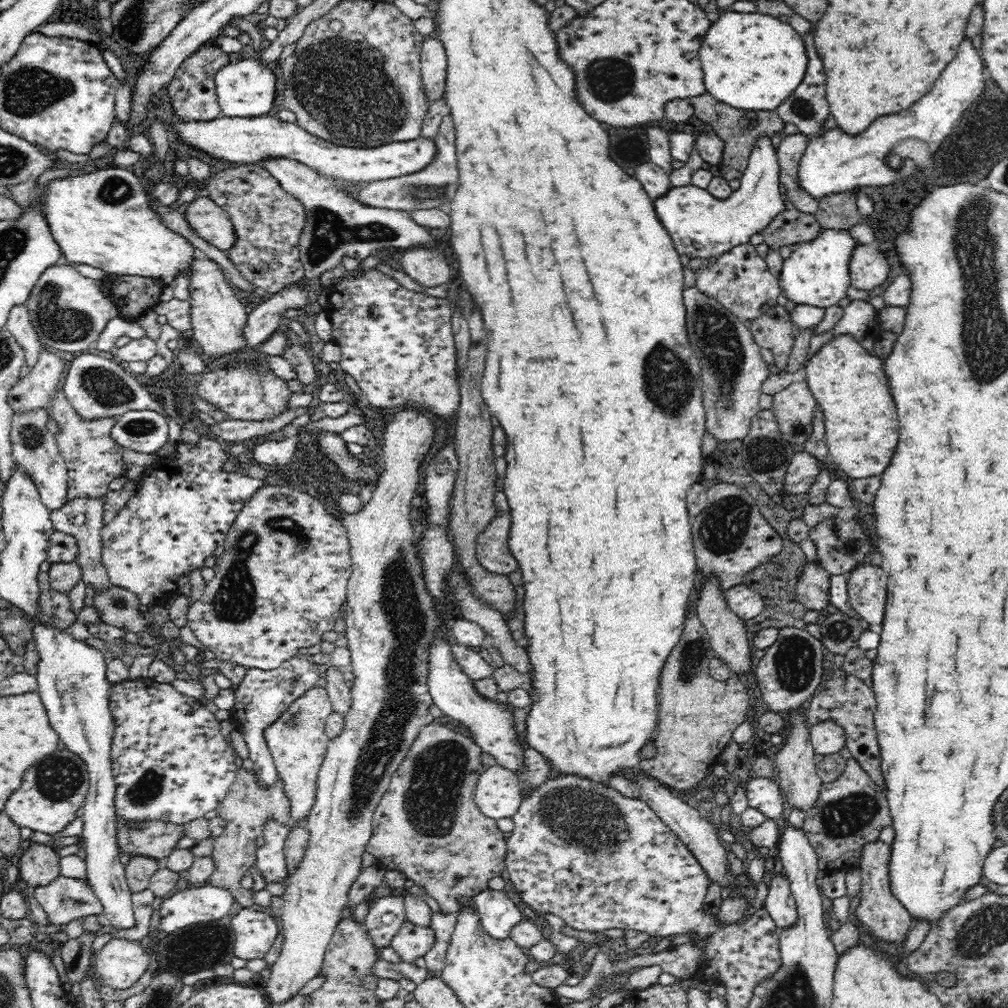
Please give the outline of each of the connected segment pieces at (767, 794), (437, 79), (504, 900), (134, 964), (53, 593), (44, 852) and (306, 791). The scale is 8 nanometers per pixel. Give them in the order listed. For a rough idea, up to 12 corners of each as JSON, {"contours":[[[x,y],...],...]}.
{"contours":[[[752,777],[749,807],[773,821],[784,812],[783,793],[772,778]],[[442,41],[421,44],[424,95],[430,103],[444,95],[448,59]],[[504,891],[471,897],[483,931],[508,939],[528,915]],[[114,936],[93,954],[101,983],[130,988],[153,954]],[[41,592],[37,620],[66,629],[77,621],[66,593]],[[51,844],[21,850],[19,878],[33,888],[61,875]],[[312,687],[264,732],[293,820],[304,824],[330,739]]]}

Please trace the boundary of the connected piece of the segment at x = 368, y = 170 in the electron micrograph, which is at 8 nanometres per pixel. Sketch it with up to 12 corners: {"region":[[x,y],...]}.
{"region":[[278,116],[187,121],[179,139],[232,166],[291,158],[332,180],[422,170],[418,137],[338,146]]}

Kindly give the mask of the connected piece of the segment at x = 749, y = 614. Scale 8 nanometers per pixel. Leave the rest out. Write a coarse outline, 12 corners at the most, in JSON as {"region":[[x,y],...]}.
{"region":[[745,584],[724,591],[726,603],[744,622],[765,610],[758,592]]}

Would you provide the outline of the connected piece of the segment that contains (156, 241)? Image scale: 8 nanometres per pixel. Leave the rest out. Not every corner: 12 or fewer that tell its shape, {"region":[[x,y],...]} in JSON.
{"region":[[122,166],[56,179],[42,213],[70,264],[190,278],[194,246]]}

